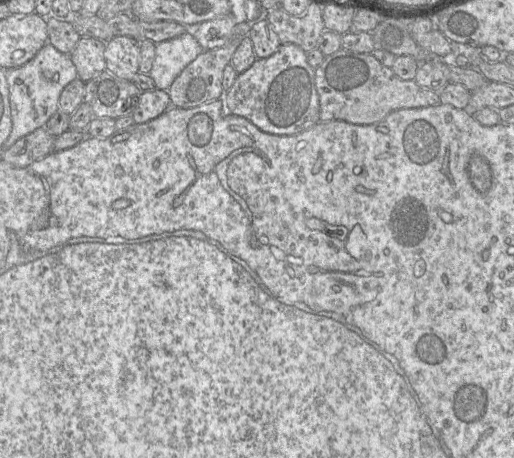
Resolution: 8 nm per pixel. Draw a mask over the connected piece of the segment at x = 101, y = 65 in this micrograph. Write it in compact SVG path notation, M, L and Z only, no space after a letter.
M81 37L70 53L78 77L85 83L106 70L105 48L106 42L101 39Z

